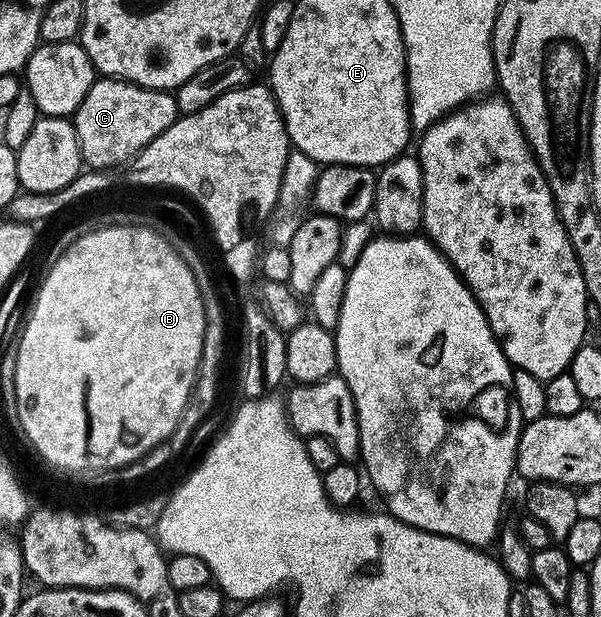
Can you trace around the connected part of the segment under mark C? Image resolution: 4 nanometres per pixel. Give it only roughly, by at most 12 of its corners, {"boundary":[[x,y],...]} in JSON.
{"boundary":[[101,76],[71,121],[82,163],[136,158],[178,117],[170,91]]}

